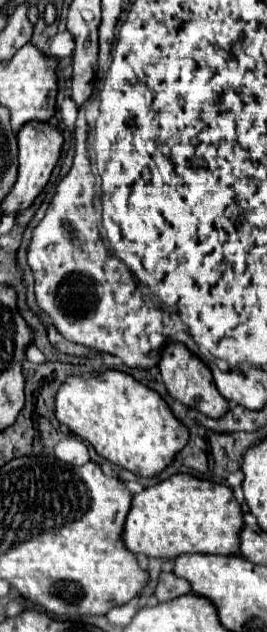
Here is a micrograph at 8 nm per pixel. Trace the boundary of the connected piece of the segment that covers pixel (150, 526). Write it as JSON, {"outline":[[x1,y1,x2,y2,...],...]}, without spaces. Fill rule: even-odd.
{"outline":[[172,475,132,497,122,541,128,551,146,557,174,559,182,553,230,555,238,551,238,533,242,525,242,509,230,487,192,475]]}

